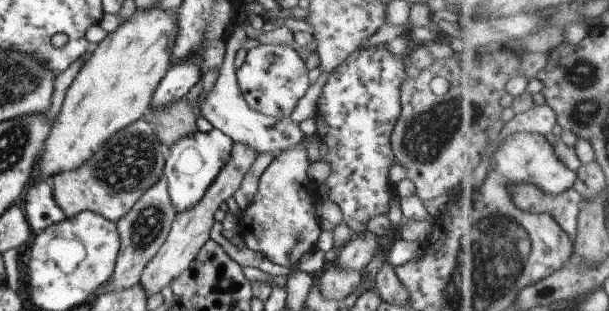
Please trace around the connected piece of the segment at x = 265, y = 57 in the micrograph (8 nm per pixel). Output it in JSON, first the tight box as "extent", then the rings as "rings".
{"extent":[235,45,308,118],"rings":[[[258,45],[249,49],[244,63],[236,69],[235,77],[241,97],[248,107],[265,116],[288,118],[294,105],[308,89],[305,63],[296,52],[297,45]]]}

